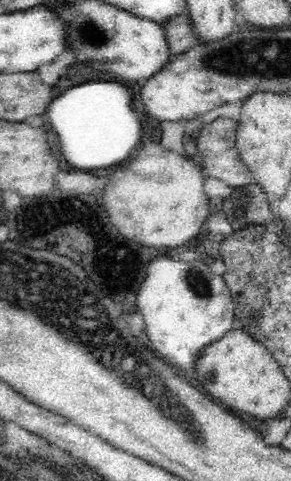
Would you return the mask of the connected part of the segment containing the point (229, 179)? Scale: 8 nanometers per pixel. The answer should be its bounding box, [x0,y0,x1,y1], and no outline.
[196,118,255,188]

